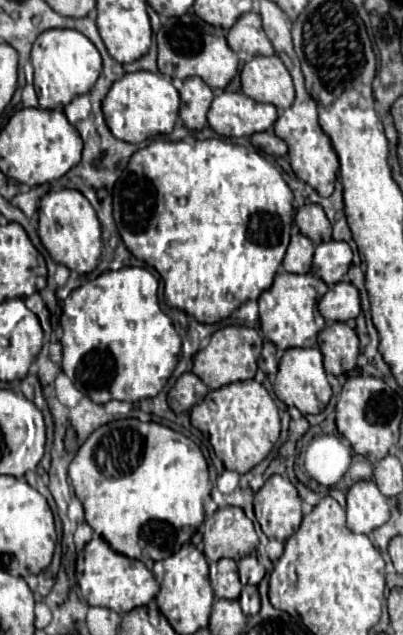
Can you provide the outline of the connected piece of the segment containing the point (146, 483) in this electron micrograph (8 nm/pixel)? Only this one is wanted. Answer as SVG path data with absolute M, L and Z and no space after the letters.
M118 419L98 427L72 459L68 477L76 497L84 505L86 523L116 553L130 559L140 559L142 553L154 561L174 555L204 521L202 499L212 489L206 459L192 439L160 423L142 423L138 419Z

